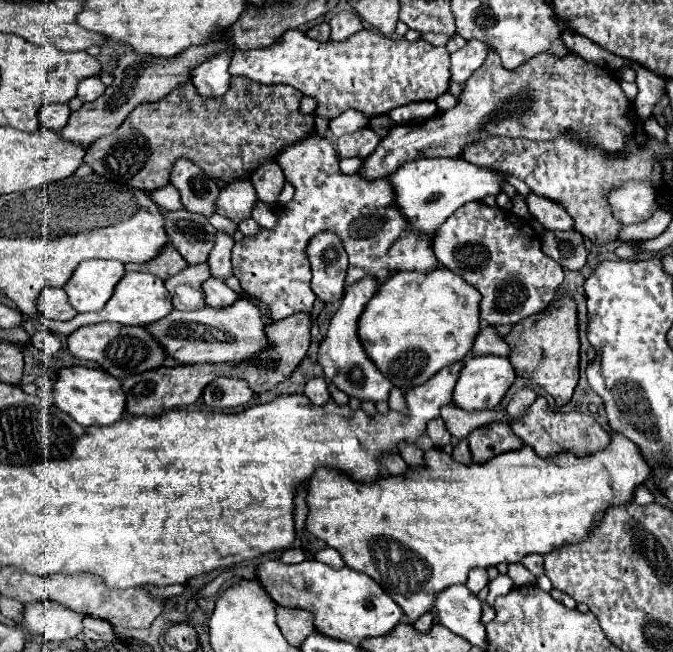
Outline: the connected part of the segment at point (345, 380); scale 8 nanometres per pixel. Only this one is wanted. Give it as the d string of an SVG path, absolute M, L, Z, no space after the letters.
M366 277L364 281L352 285L346 289L344 299L340 309L336 311L336 315L330 321L330 329L326 339L320 345L318 351L318 363L324 369L324 375L330 383L334 383L340 391L344 391L348 397L356 397L358 401L372 401L372 403L380 403L380 401L388 401L392 383L372 365L372 361L368 361L368 355L364 353L364 349L360 347L360 339L356 337L356 325L358 325L358 317L364 311L364 305L372 299L372 295L378 289L378 281Z

